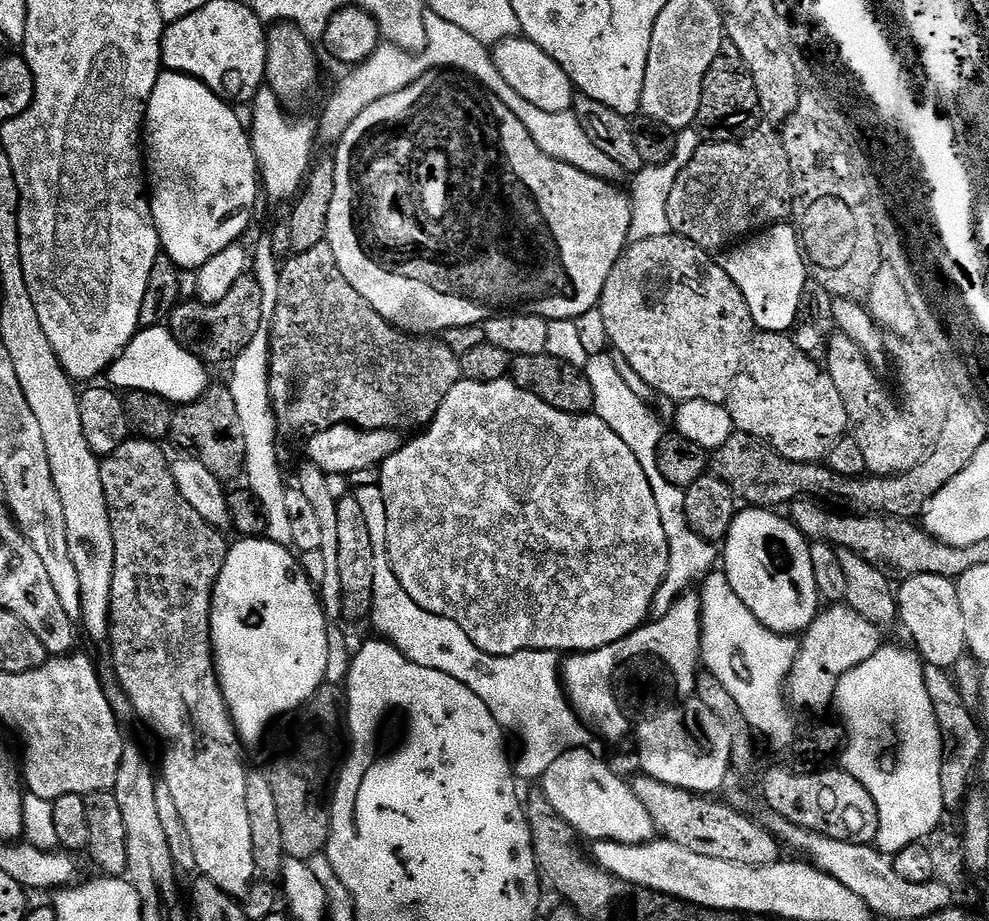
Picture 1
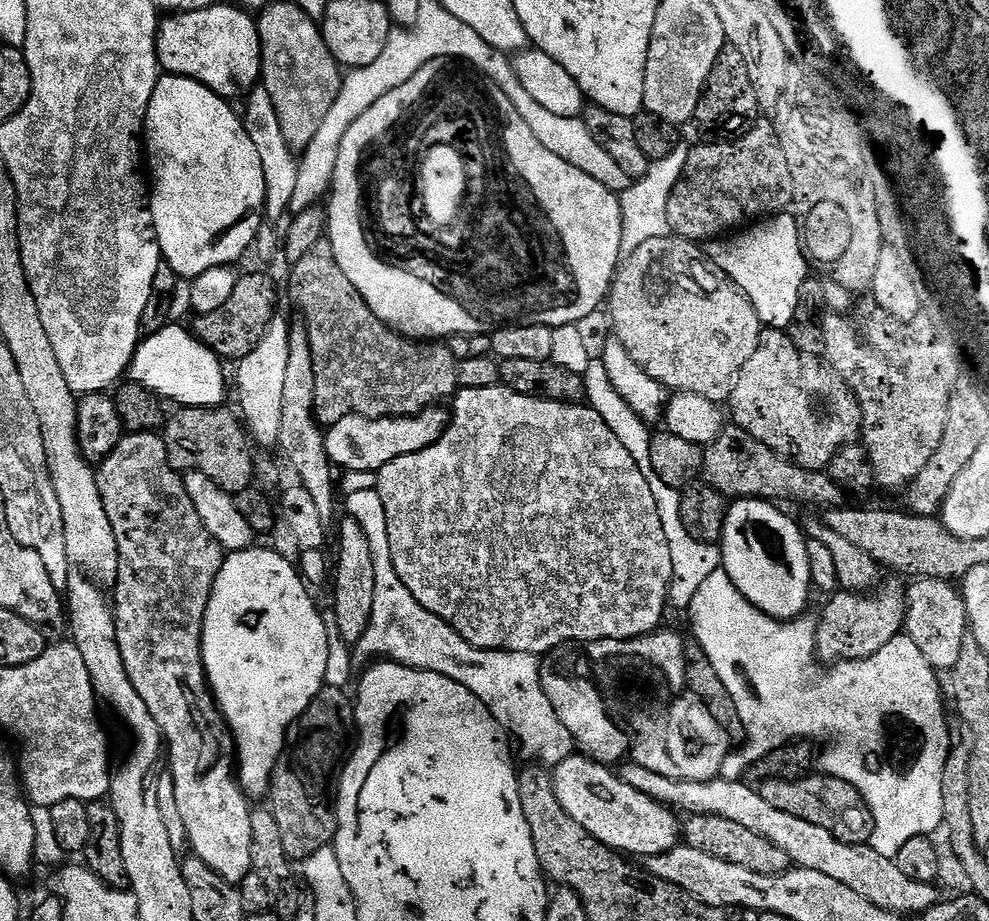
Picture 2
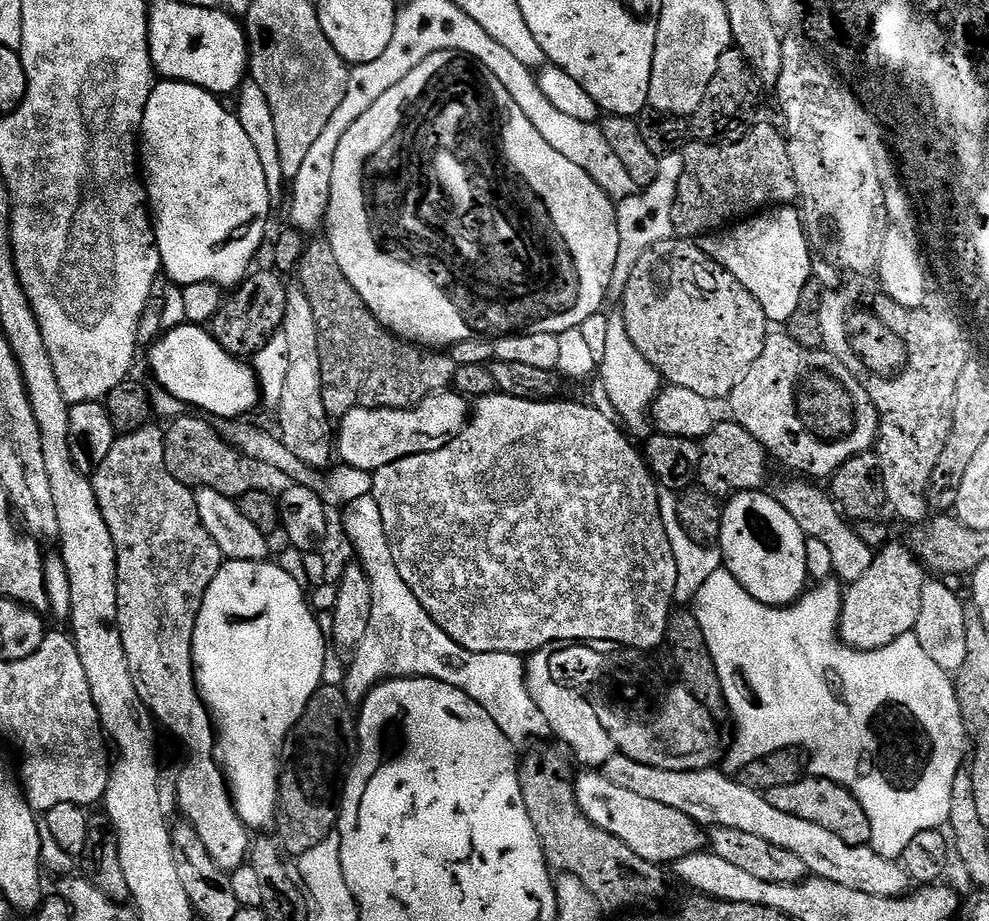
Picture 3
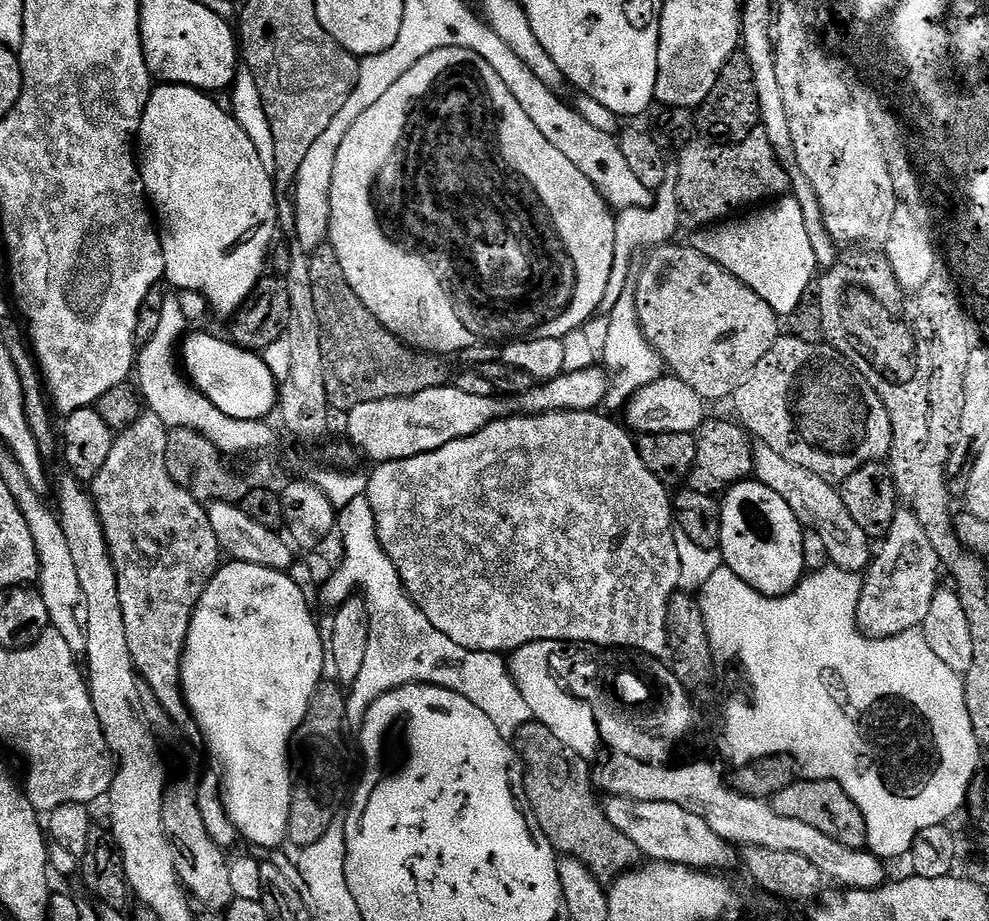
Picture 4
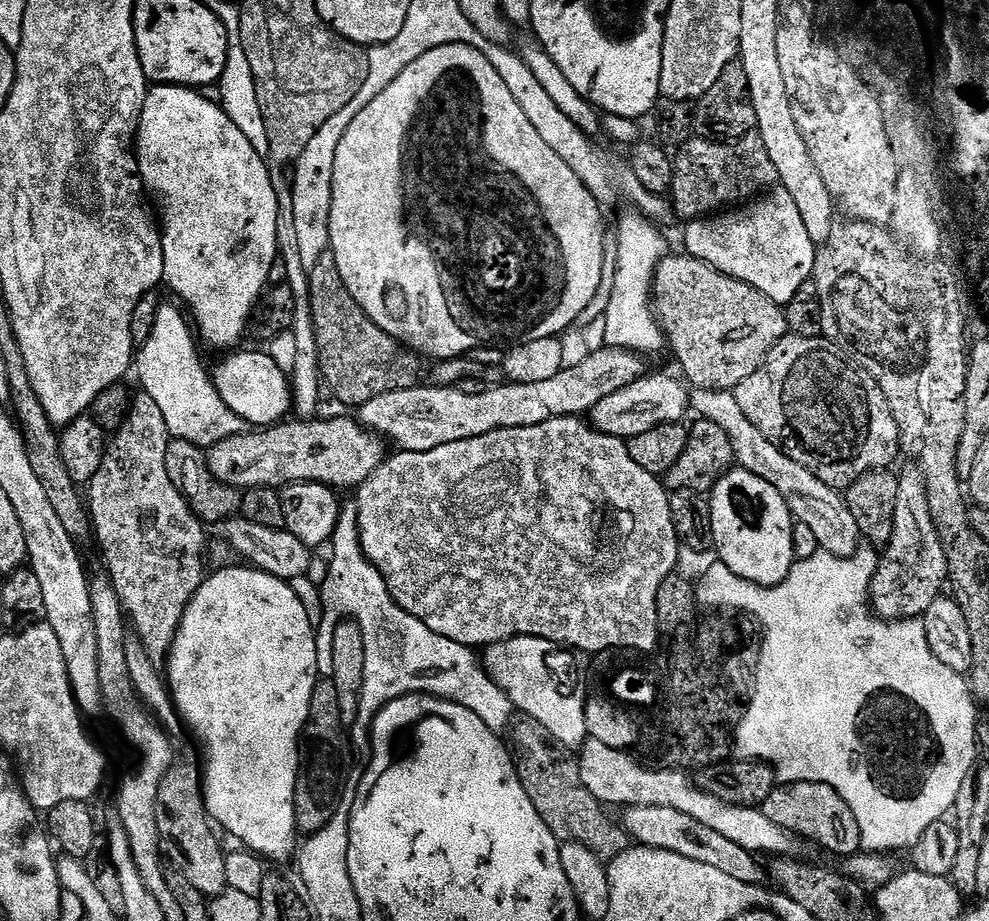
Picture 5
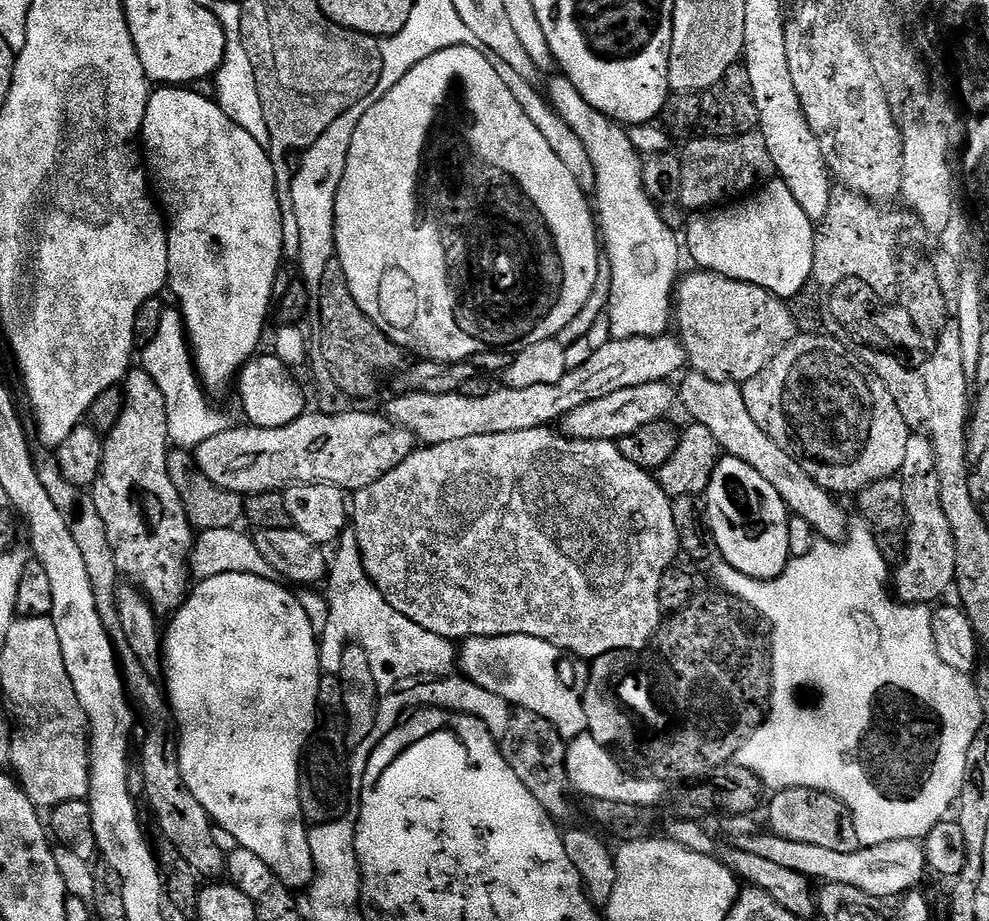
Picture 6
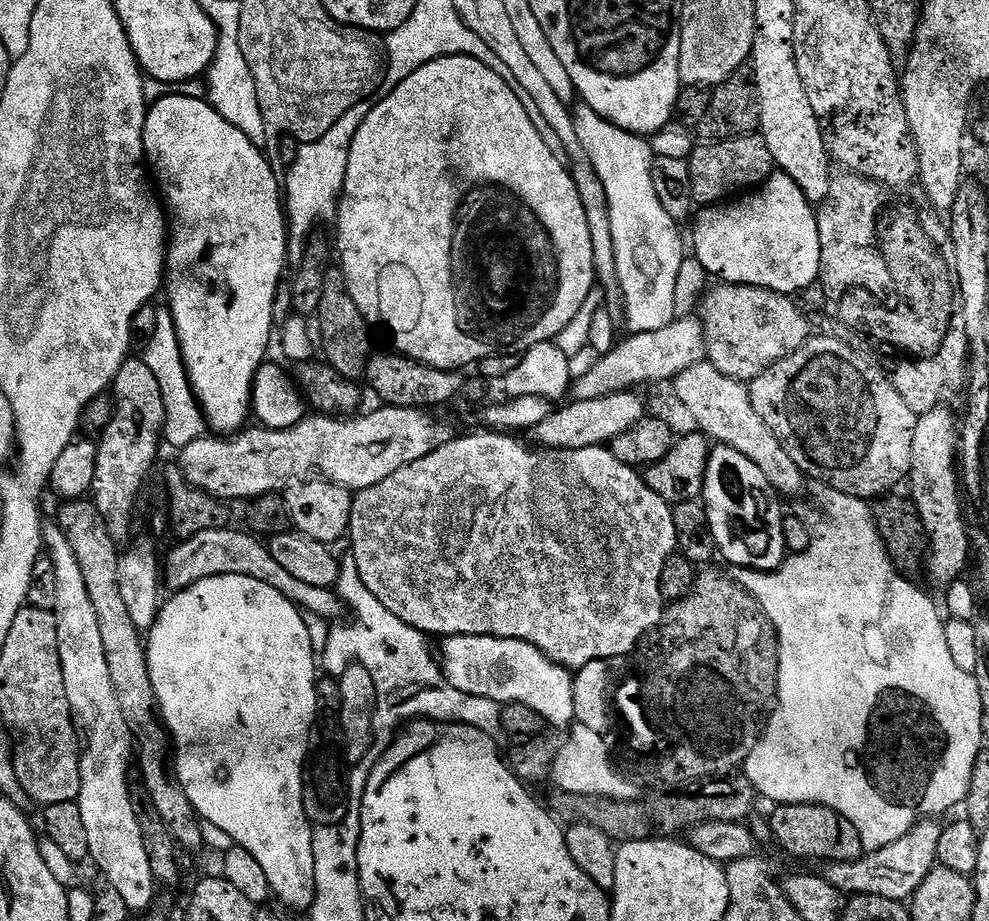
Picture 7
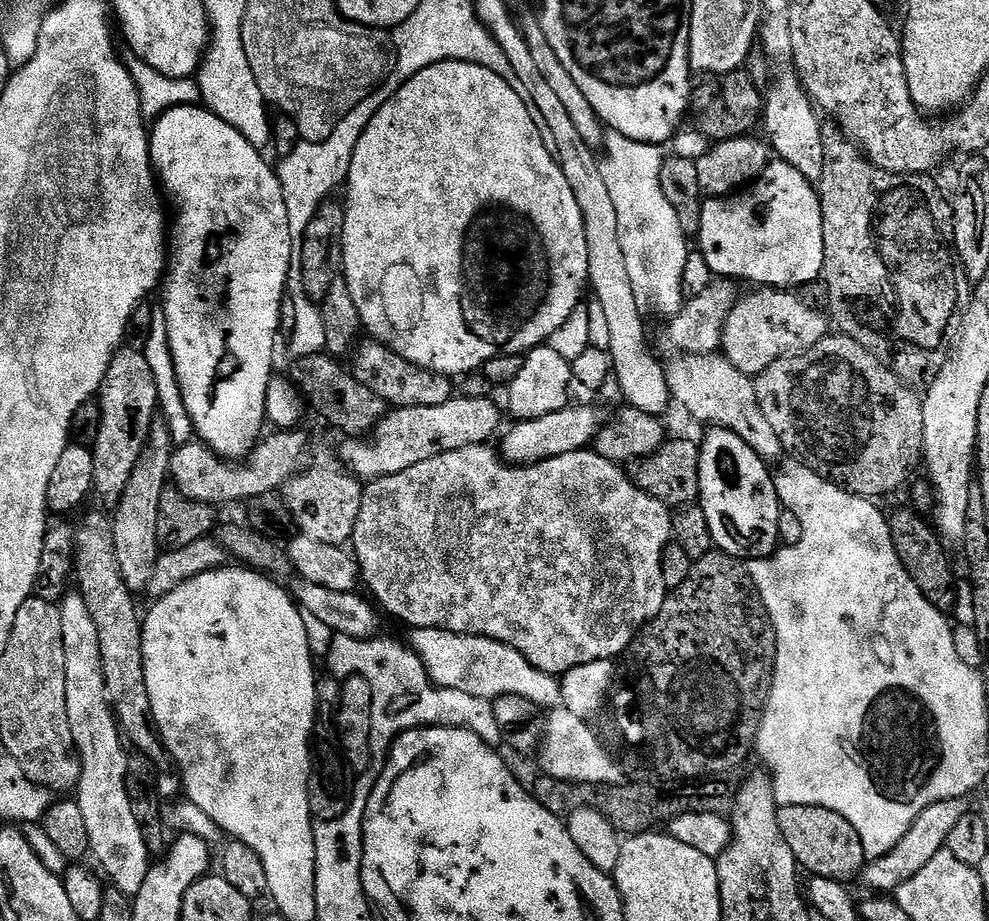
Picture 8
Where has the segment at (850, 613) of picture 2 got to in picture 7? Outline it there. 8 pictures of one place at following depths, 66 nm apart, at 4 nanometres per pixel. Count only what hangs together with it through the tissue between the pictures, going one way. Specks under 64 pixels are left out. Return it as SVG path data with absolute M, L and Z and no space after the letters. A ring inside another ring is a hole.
M937 406L931 410L925 411L922 418L917 419L916 430L914 432L914 446L912 447L912 471L910 473L910 484L912 480L912 492L910 491L910 499L916 505L918 514L922 518L922 526L924 527L924 535L927 540L926 544L926 572L928 568L928 576L936 584L947 586L954 583L955 580L961 579L965 575L964 567L970 564L970 528L964 525L964 512L960 509L960 498L962 499L961 481L958 479L958 420L951 416L944 409L944 406Z

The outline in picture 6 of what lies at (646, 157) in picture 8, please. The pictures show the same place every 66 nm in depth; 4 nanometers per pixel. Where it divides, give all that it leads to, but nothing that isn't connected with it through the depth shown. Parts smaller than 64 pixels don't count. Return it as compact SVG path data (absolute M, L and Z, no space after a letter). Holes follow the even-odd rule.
M563 74L551 77L552 81L546 88L546 96L553 108L582 138L582 146L586 146L586 154L590 154L590 163L594 166L596 175L596 190L594 193L594 212L598 217L598 232L602 237L603 247L611 262L612 268L612 290L608 315L610 316L610 328L613 339L621 340L630 337L661 336L667 333L668 324L672 320L672 307L674 304L674 291L678 283L676 271L680 268L680 252L682 256L682 244L677 233L660 217L660 208L655 200L649 196L644 188L642 180L642 156L634 146L631 145L628 132L625 127L611 120L606 114L594 110L582 94Z

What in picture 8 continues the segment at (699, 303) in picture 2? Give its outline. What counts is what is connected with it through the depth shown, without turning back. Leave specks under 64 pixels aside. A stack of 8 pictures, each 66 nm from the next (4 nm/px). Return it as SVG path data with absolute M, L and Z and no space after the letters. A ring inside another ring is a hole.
M765 287L737 299L726 318L720 342L724 357L738 366L742 374L755 378L784 356L797 356L810 350L829 332L829 317L818 310L810 310L795 291Z

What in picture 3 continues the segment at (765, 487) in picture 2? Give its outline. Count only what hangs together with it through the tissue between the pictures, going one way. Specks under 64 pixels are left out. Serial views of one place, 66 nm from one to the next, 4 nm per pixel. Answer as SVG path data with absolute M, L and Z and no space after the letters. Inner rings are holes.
M713 423L707 436L699 441L700 475L699 487L705 488L709 494L717 498L731 498L737 492L754 492L765 487L764 475L768 472L770 457L764 447L741 424Z

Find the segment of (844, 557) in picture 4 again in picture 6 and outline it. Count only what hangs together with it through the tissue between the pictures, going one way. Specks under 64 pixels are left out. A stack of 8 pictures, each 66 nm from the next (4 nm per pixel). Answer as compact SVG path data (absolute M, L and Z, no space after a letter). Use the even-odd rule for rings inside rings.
M689 371L684 378L680 388L678 384L678 400L681 405L684 403L685 410L692 415L691 419L706 426L706 430L710 430L710 434L718 438L721 449L727 455L746 462L746 466L754 466L754 470L758 470L758 474L762 474L762 478L766 478L766 482L770 482L770 486L778 490L789 513L806 518L821 541L843 541L848 535L850 519L840 509L840 504L836 501L839 499L818 486L818 482L814 482L814 478L810 478L810 474L806 474L806 470L802 470L802 466L798 466L798 462L794 462L794 458L790 458L790 454L786 454L786 450L782 450L782 446L778 446L778 442L774 442L774 438L770 438L766 430L762 430L758 422L754 422L754 418L750 418L743 387L739 384L714 382L701 372Z

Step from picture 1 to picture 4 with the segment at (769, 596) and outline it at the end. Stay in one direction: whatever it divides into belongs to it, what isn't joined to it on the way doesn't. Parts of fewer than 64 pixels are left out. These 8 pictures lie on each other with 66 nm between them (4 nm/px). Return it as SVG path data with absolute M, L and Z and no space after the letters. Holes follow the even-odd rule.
M755 478L740 480L723 493L720 500L719 550L724 555L724 567L734 570L734 574L738 574L742 582L746 582L764 596L785 596L788 592L793 592L804 579L806 569L802 558L802 542L805 531L794 510L786 506L786 498L782 498L782 494L774 494L770 486Z

